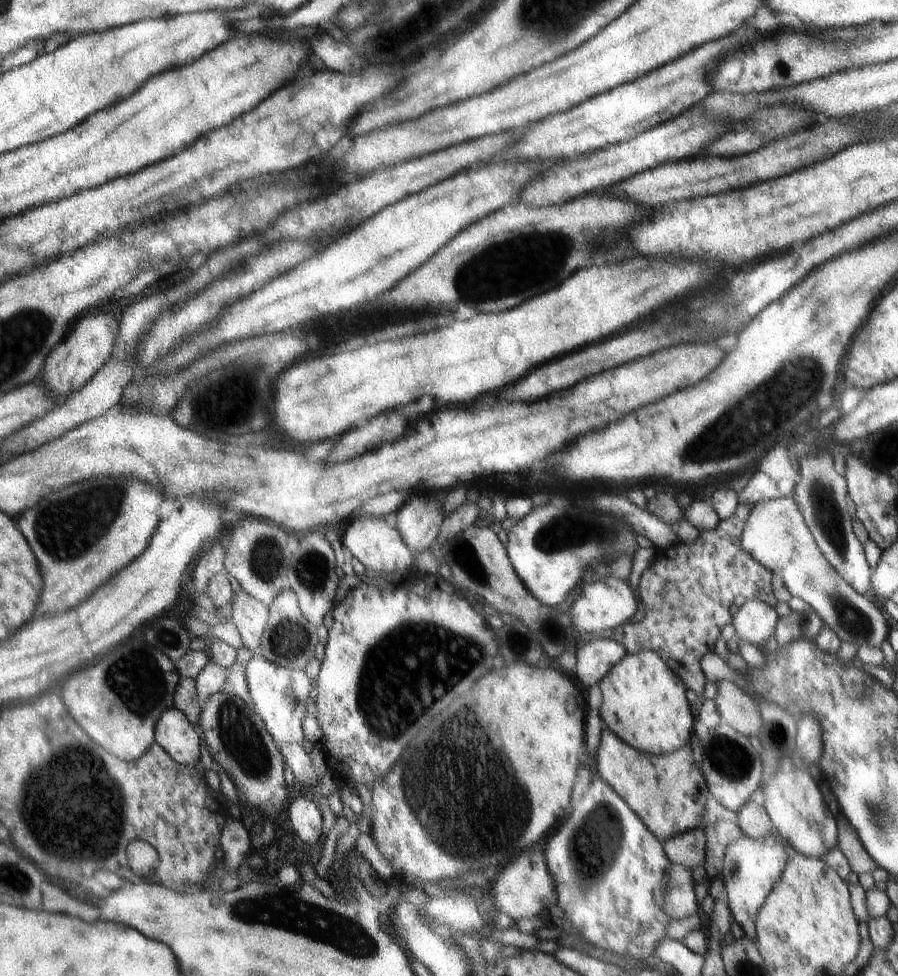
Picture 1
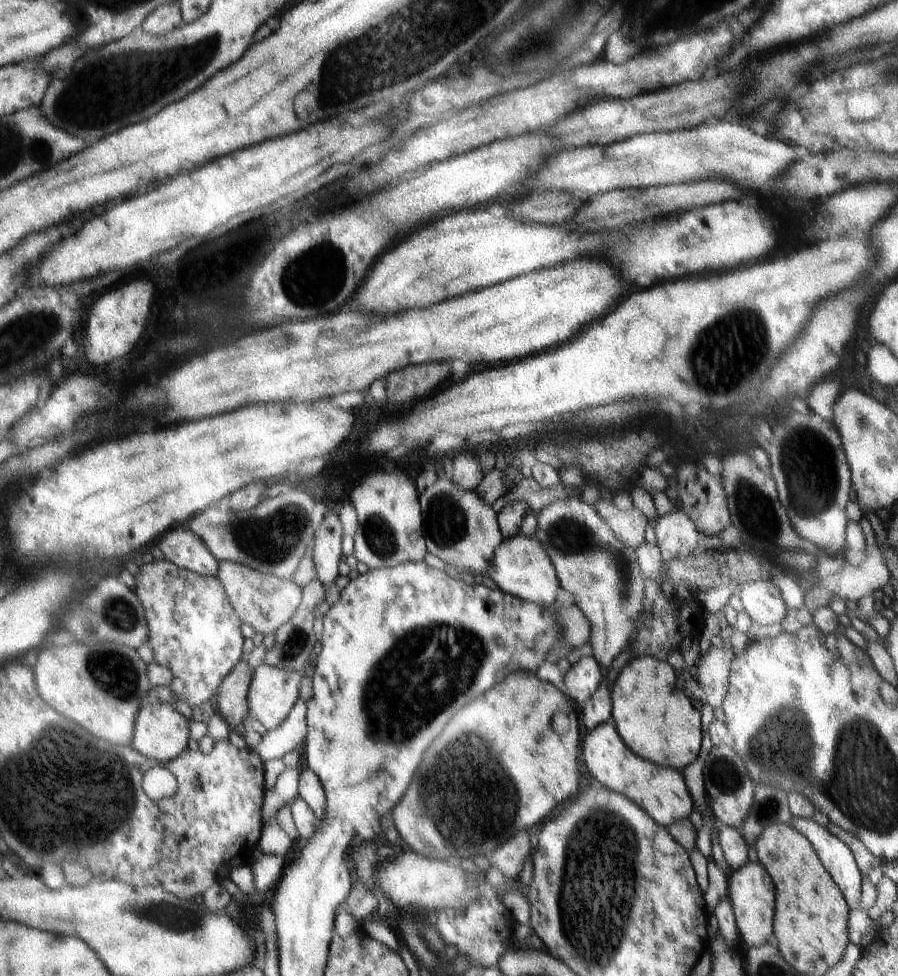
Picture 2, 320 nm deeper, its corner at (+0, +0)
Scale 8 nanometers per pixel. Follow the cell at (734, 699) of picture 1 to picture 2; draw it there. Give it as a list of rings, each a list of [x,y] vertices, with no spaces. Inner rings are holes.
[[[728,646],[706,647],[703,657],[693,670],[696,680],[706,694],[706,703],[712,709],[723,707],[733,658],[733,650]]]

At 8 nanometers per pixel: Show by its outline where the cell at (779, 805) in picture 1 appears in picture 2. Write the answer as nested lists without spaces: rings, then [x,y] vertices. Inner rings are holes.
[[[793,816],[790,826],[800,832],[816,850],[818,860],[822,860],[822,866],[830,872],[849,909],[859,906],[862,877],[848,846],[812,818]]]

